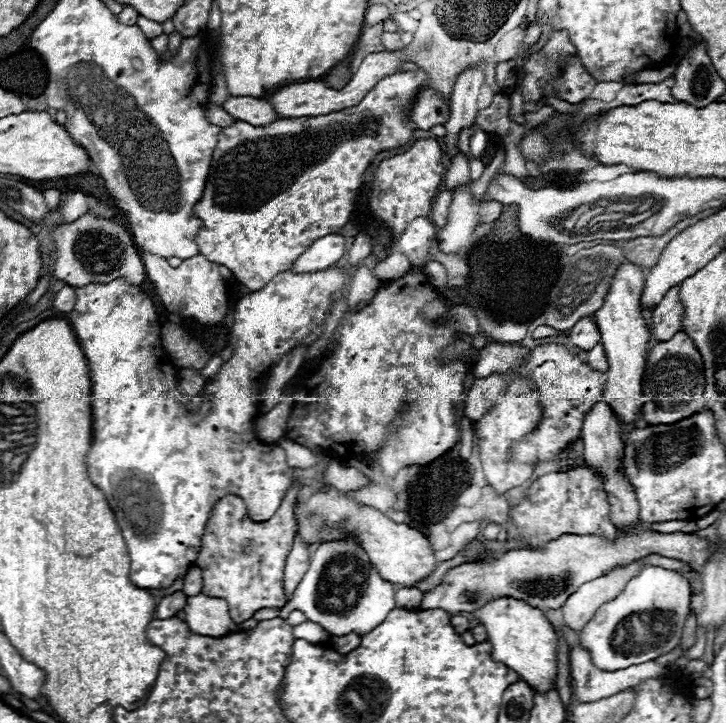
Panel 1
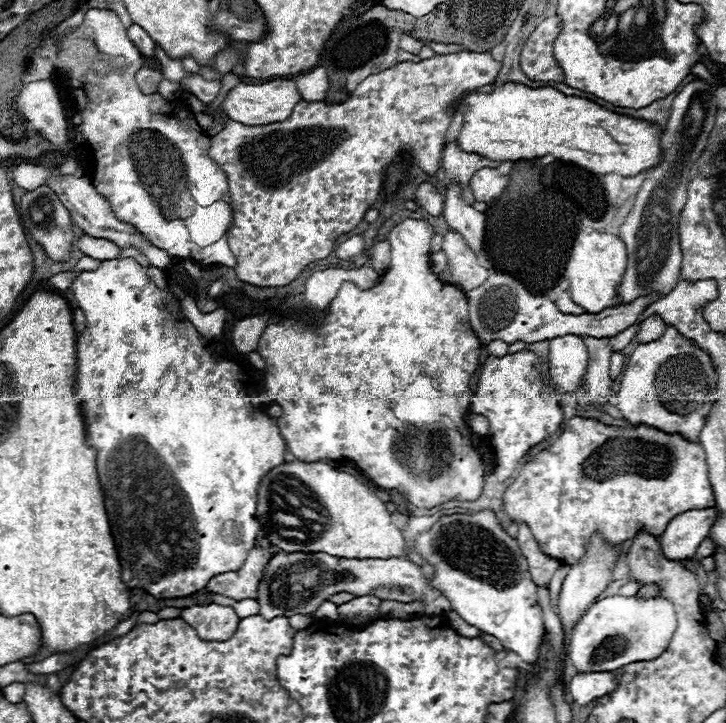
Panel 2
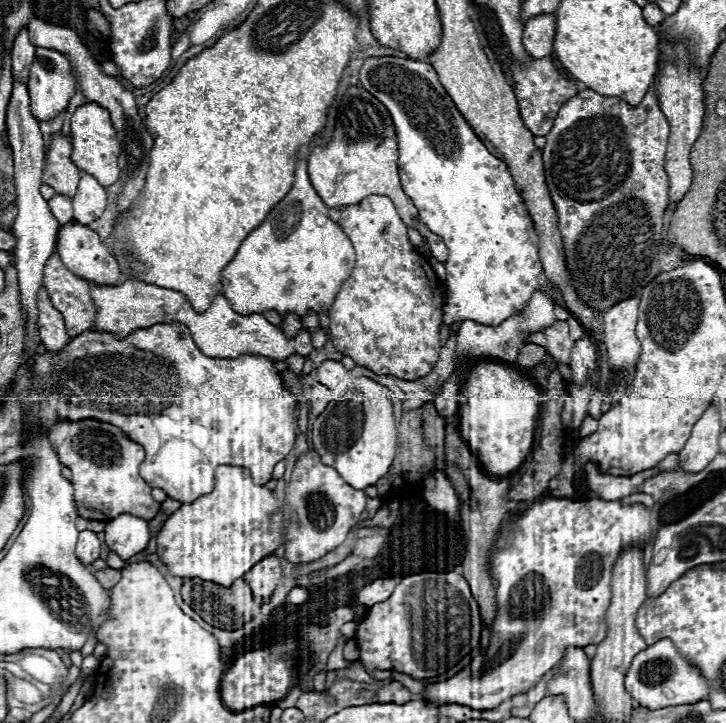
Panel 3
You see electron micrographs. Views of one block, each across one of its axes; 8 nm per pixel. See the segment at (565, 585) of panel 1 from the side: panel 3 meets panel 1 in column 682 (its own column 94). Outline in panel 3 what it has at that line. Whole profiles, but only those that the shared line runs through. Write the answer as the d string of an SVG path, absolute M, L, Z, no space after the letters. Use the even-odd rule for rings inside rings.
M80 532L78 546L76 546L76 556L80 558L82 564L92 564L100 556L100 540L96 538L96 532Z

